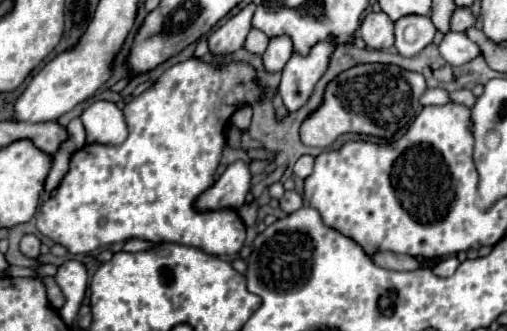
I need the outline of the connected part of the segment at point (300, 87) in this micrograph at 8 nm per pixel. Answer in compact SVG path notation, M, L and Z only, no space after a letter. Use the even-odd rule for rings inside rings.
M325 39L315 43L307 55L293 53L287 61L281 83L279 83L279 95L283 97L289 111L299 111L307 99L311 97L317 81L323 77L323 73L329 67L329 59L335 51L333 39Z

